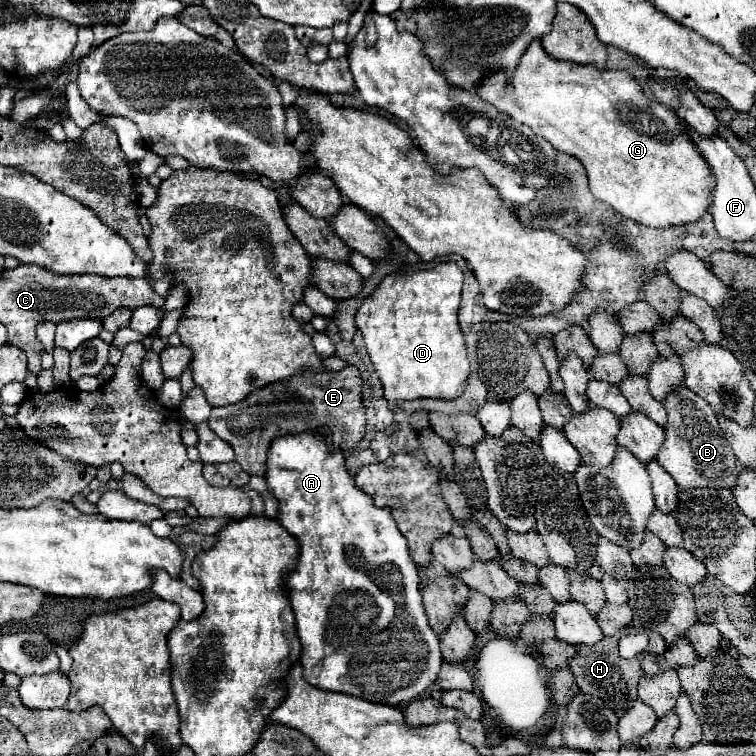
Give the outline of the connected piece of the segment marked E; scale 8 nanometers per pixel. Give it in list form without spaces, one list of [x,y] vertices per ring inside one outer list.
[[[350,364],[338,372],[334,370],[312,372],[310,368],[304,368],[300,374],[294,374],[286,380],[272,382],[260,390],[254,390],[252,394],[248,394],[242,402],[234,406],[212,410],[208,422],[210,422],[210,428],[234,448],[236,462],[248,474],[262,476],[266,450],[270,446],[270,440],[276,436],[286,436],[292,432],[304,432],[304,430],[316,430],[320,426],[328,426],[334,436],[332,450],[354,448],[354,444],[366,432],[366,416],[364,416],[360,392],[362,392],[360,372],[358,368]]]

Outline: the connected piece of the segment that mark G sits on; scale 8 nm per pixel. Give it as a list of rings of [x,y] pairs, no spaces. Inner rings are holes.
[[[534,40],[524,52],[514,76],[510,80],[504,74],[488,76],[478,86],[478,96],[506,112],[516,122],[530,126],[534,134],[546,138],[556,150],[576,156],[588,172],[592,194],[626,218],[650,228],[666,228],[672,224],[694,222],[710,208],[708,196],[710,188],[714,186],[714,178],[706,160],[694,148],[694,144],[686,140],[686,132],[678,124],[676,112],[660,102],[648,100],[642,94],[638,80],[628,72],[598,70],[592,68],[592,64],[582,66],[554,60],[542,50],[540,40]],[[508,82],[514,86],[514,92],[504,90]]]

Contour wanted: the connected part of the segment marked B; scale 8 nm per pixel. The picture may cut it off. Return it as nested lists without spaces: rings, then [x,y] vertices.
[[[684,384],[674,386],[662,404],[668,412],[668,424],[664,428],[666,444],[662,446],[662,452],[658,452],[660,466],[672,474],[672,478],[680,488],[696,488],[696,486],[732,488],[736,482],[736,474],[740,470],[738,466],[740,462],[732,454],[726,436],[722,436],[722,430],[710,404],[706,404],[702,396],[694,394]]]

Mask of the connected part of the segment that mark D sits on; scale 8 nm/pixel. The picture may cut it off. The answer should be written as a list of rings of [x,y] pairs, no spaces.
[[[440,262],[432,270],[418,270],[408,266],[406,272],[392,272],[382,278],[372,296],[362,298],[356,312],[356,326],[364,336],[364,344],[372,366],[382,382],[384,398],[388,404],[396,400],[414,398],[456,398],[462,394],[466,378],[470,374],[470,364],[464,346],[464,334],[458,326],[458,304],[464,284],[464,274],[456,262]]]

